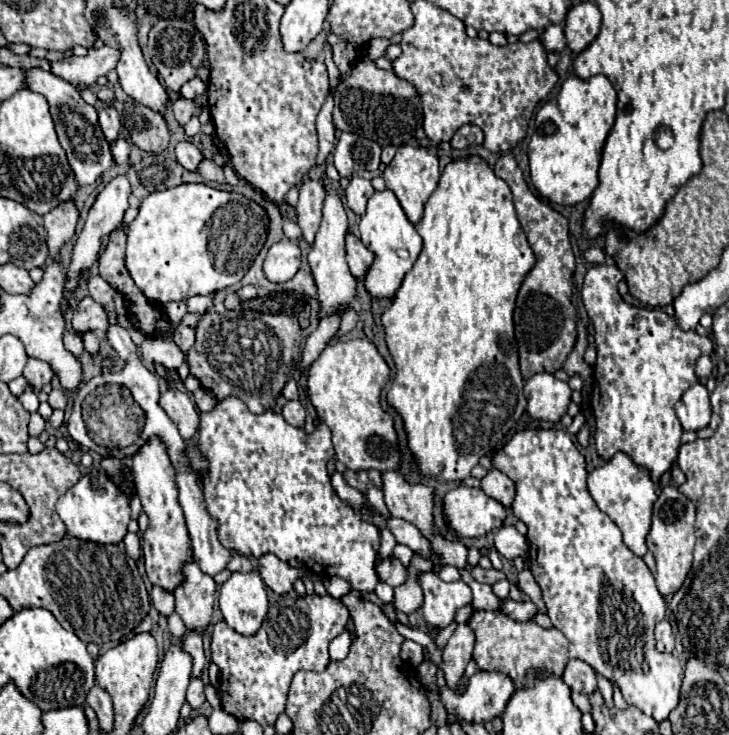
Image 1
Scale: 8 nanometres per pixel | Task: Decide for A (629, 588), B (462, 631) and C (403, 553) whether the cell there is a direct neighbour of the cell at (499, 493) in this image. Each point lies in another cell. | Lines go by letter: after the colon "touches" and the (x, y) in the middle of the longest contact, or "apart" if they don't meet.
A: touches (512, 480)
B: apart
C: apart

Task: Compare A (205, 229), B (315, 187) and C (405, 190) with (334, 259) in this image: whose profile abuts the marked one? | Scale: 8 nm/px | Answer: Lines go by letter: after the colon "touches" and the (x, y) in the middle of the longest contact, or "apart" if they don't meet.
A: apart
B: touches (321, 216)
C: apart

